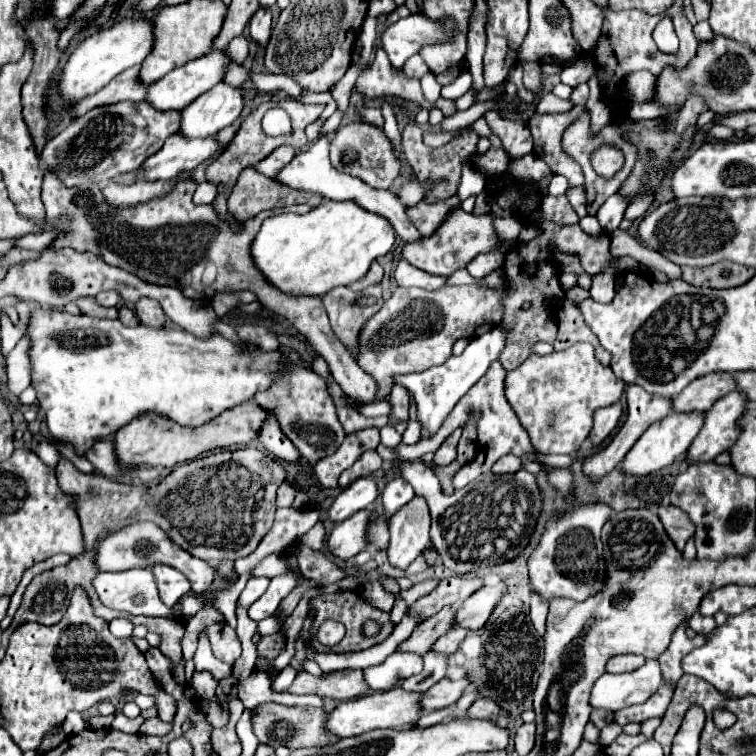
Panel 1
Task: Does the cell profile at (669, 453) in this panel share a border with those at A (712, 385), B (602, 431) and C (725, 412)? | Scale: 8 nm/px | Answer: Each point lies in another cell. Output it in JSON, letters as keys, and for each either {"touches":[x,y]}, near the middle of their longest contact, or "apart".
{"A":{"touches":[689,411]},"B":"apart","C":{"touches":[697,435]}}

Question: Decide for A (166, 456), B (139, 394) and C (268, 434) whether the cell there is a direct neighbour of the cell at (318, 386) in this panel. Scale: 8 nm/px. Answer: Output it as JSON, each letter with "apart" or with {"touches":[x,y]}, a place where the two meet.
{"A":{"touches":[263,407]},"B":{"touches":[272,382]},"C":{"touches":[287,437]}}

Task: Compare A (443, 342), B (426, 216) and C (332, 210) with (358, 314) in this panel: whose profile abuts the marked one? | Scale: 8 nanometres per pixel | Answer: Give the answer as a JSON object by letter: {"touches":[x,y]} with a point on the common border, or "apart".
{"A":{"touches":[362,328]},"B":"apart","C":{"touches":[335,287]}}

